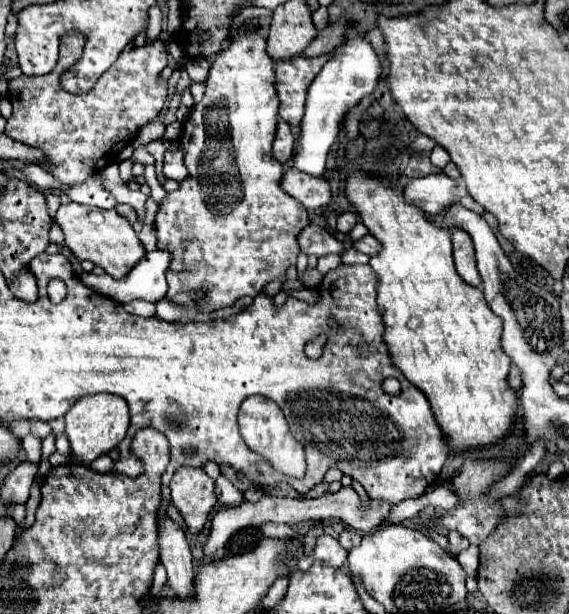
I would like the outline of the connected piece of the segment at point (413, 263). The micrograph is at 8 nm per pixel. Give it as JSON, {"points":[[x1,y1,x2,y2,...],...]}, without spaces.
{"points":[[364,171,350,173,346,179,346,197,356,207,370,235,382,243,382,251,370,259,372,269,378,273,378,309,384,321,382,341,388,347,392,365,398,367,404,377,422,389,436,415,438,427,454,453,468,449,480,449,494,445,508,437,518,417,518,397,508,385,510,357,502,353,502,319,486,307,480,289,464,283,452,261,450,233,426,219,426,213,408,205,402,191,390,187,388,179,370,177]]}

